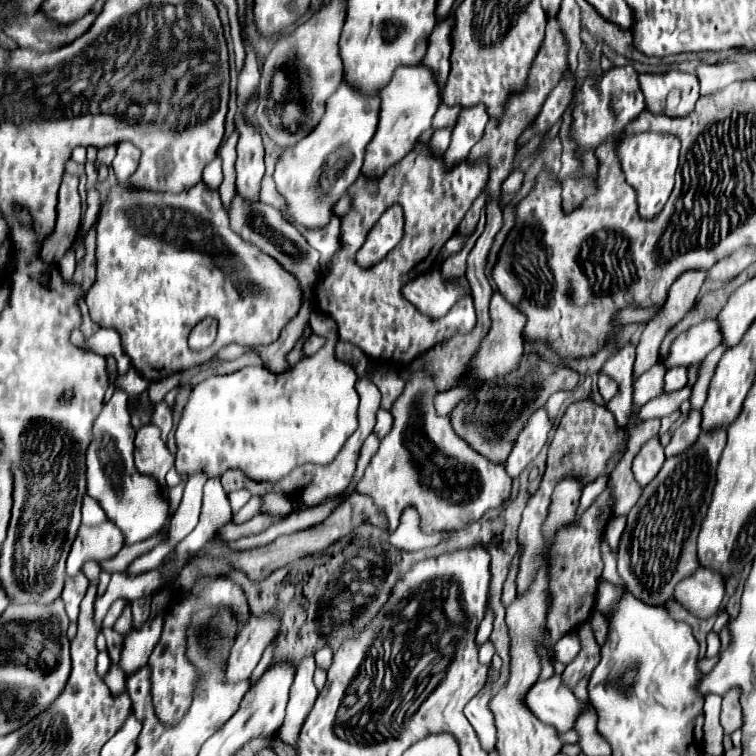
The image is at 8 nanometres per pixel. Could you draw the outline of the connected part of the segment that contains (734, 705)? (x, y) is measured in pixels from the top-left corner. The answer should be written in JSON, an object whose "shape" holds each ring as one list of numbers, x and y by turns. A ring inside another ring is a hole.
{"shape":[[730,691,724,695,721,705,720,723,724,735,732,735,736,729,742,727,742,707,740,707,740,693]]}

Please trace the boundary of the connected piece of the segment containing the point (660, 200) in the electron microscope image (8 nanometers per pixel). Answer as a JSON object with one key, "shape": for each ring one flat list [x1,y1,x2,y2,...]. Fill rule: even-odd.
{"shape":[[642,133,636,137,626,137,626,141,620,143,618,157,622,163,622,171,626,175,628,185,636,189,638,212,642,215,642,219,654,219,668,201,674,187,678,151,680,151,680,141,670,135]]}

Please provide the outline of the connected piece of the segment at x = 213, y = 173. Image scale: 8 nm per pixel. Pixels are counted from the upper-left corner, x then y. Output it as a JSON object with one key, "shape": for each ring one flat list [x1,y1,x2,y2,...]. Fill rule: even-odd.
{"shape":[[206,167,202,173,202,181,208,183,208,187,218,189,222,183,222,167]]}

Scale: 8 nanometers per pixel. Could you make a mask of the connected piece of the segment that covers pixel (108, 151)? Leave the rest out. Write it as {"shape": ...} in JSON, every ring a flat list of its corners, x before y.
{"shape":[[108,145,108,147,104,147,104,149,100,149,98,151,98,159,96,159,96,163,98,165,112,165,112,159,114,159,114,155,116,155,116,145]]}

